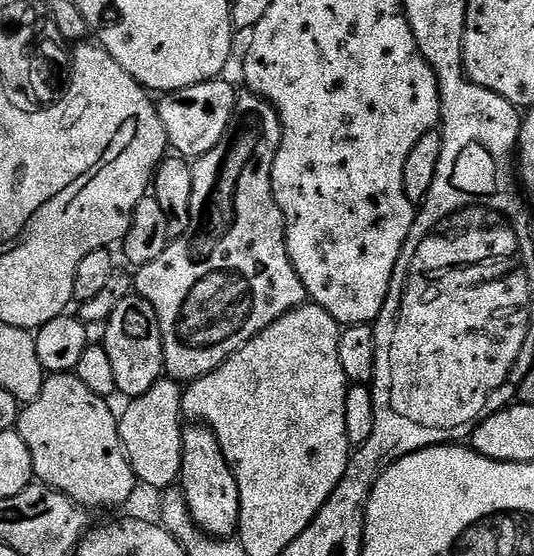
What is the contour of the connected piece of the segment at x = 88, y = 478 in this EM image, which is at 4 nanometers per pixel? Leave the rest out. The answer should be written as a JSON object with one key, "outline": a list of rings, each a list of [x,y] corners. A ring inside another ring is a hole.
{"outline":[[[54,373],[46,378],[36,401],[21,408],[16,424],[28,453],[32,453],[32,465],[39,484],[68,496],[83,509],[89,507],[118,507],[134,495],[136,480],[134,470],[126,456],[122,438],[118,432],[119,416],[114,415],[107,400],[88,389],[72,373]]]}

